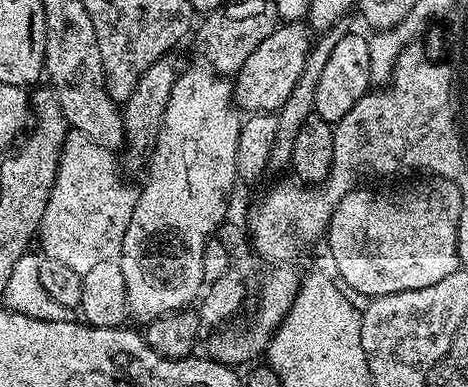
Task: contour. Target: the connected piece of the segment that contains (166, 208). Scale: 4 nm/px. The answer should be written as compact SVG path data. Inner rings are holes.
M208 65L193 66L190 70L182 69L178 73L175 84L171 88L171 100L167 100L167 112L161 117L161 127L157 142L153 146L152 155L147 163L147 173L144 175L145 187L140 187L137 195L137 203L131 212L131 224L127 224L127 232L121 241L121 252L119 261L123 268L123 278L127 283L127 304L129 313L135 319L138 318L141 324L147 324L159 316L163 316L168 310L184 310L190 305L189 302L202 293L205 277L203 276L203 252L205 241L210 236L218 233L222 222L226 221L225 201L233 190L233 185L238 185L237 176L237 153L239 152L239 140L241 139L241 124L243 121L242 111L235 101L235 86L228 77L214 72Z

